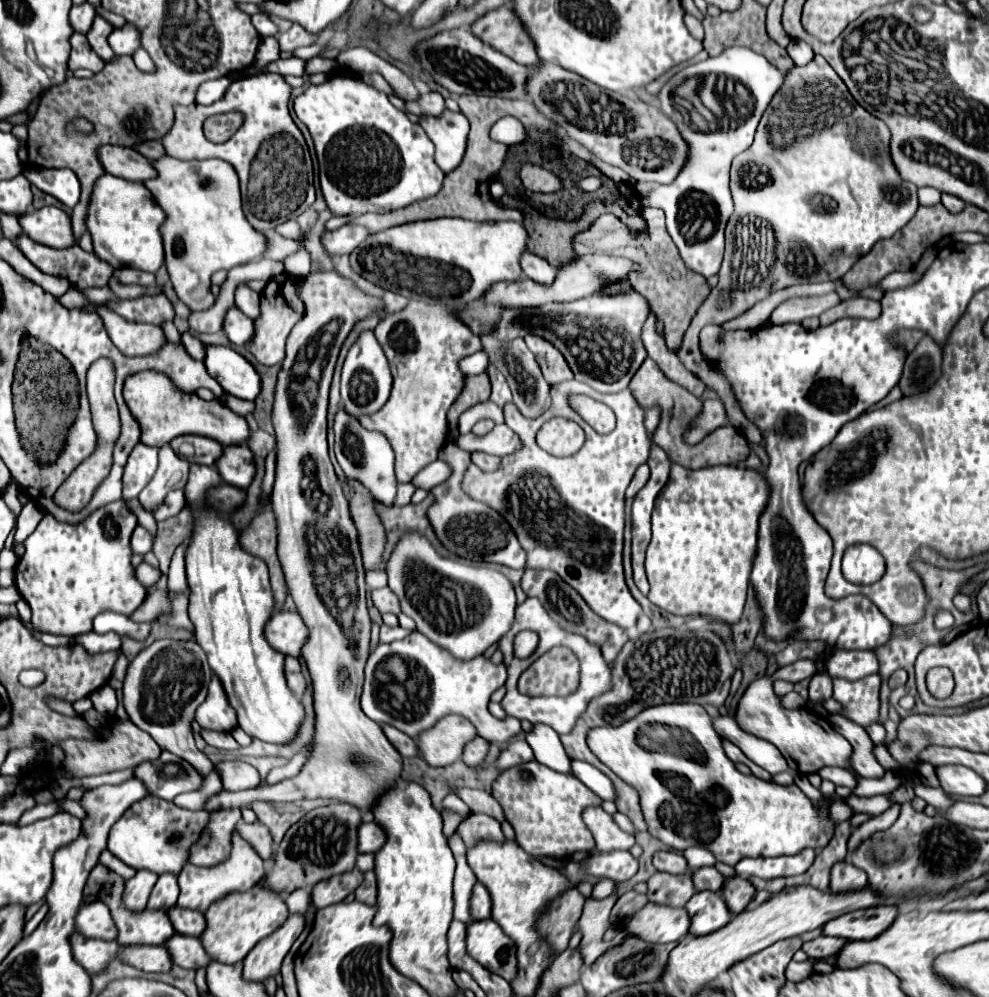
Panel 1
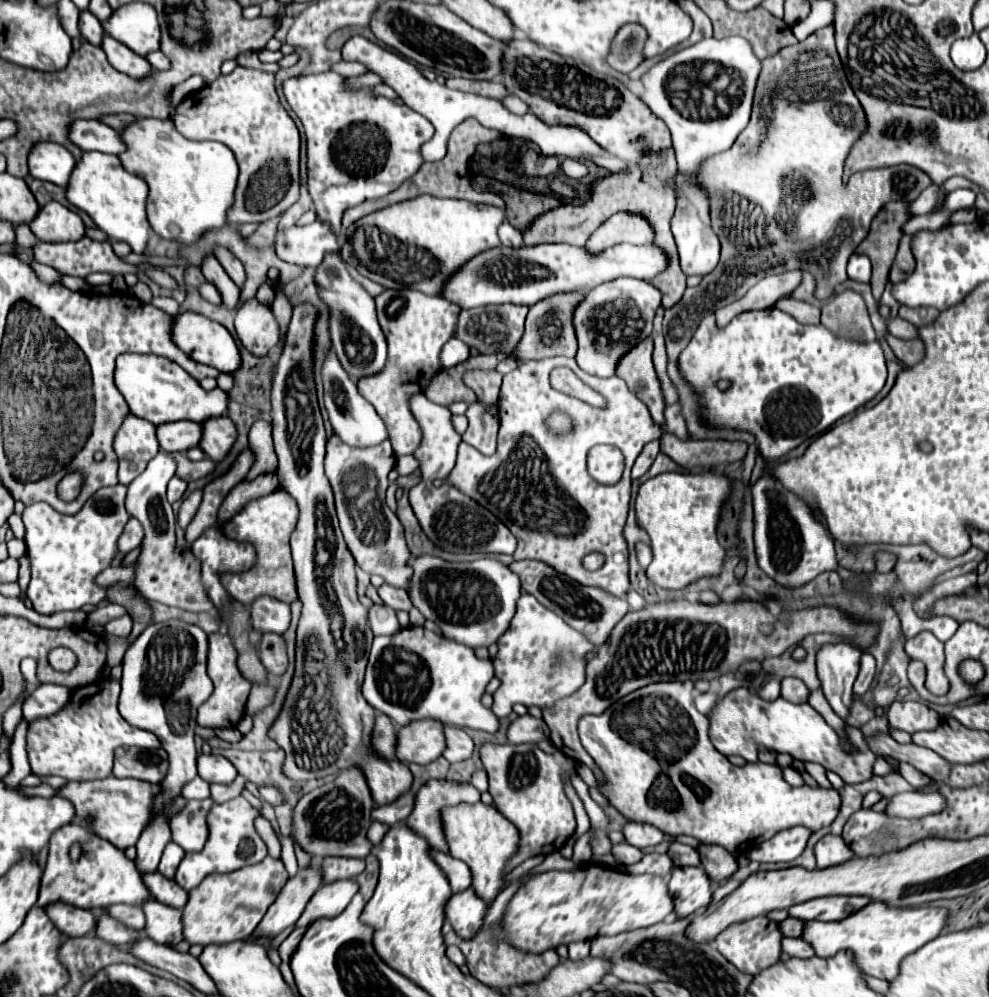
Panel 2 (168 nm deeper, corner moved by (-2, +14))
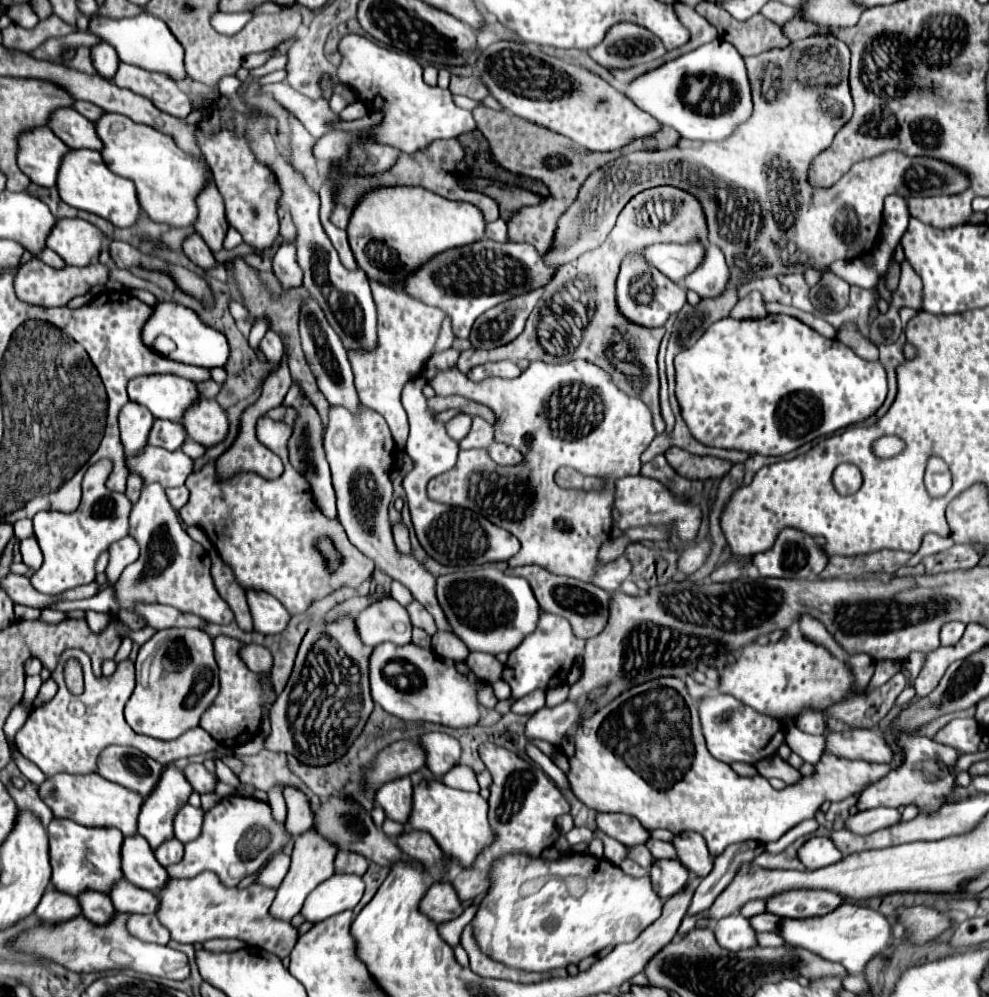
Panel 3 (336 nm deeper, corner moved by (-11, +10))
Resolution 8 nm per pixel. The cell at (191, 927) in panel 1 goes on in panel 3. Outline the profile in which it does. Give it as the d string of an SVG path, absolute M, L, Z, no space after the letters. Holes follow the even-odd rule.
M139 835L127 837L123 841L121 853L123 853L123 873L127 881L153 893L167 887L169 873L163 865L159 865L153 849L147 845L143 837Z

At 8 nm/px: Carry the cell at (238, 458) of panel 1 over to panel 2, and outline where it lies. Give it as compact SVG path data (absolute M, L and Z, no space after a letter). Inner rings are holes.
M226 415L210 417L202 423L202 441L198 447L212 461L222 461L234 441L236 441L236 427Z

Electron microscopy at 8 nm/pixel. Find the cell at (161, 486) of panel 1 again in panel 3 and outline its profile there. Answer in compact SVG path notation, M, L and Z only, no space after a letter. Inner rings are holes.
M149 483L141 489L141 497L133 505L129 517L129 533L141 545L141 555L121 573L119 581L115 583L115 595L125 611L131 611L135 601L143 601L171 605L183 613L197 615L207 623L233 621L231 609L213 587L207 551L181 527L181 517L167 501L167 493L159 483Z

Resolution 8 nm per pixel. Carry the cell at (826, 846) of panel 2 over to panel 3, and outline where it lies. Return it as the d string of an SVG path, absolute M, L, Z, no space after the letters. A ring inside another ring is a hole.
M811 837L801 849L799 859L805 863L807 869L821 869L829 867L843 859L837 845L831 841L831 837Z

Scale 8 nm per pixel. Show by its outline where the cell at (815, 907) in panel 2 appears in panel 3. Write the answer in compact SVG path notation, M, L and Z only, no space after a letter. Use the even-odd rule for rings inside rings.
M787 891L767 901L767 911L787 919L823 917L843 905L845 899L833 891Z

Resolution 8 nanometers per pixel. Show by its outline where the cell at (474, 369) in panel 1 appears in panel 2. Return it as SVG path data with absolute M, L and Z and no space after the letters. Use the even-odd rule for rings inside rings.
M450 339L444 347L442 347L442 361L440 361L440 367L442 369L450 369L462 361L468 359L468 345L462 343L462 341L456 341L456 339Z

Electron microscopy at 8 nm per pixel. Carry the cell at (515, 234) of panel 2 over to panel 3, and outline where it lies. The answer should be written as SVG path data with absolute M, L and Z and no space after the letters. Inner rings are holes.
M503 219L487 223L487 237L493 239L493 241L499 241L499 243L507 243L509 241L509 237L507 237L507 223Z

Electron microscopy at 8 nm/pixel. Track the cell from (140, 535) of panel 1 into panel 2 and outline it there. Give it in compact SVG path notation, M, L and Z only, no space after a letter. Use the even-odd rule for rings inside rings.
M134 517L126 523L120 539L118 539L118 553L126 555L130 553L132 549L136 549L142 541L142 527L138 525L138 521L134 521Z

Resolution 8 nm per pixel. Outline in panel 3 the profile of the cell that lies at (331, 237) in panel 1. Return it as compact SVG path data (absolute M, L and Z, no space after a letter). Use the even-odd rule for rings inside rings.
M285 243L273 257L273 271L281 283L281 287L299 287L303 281L303 269L295 261L295 245Z

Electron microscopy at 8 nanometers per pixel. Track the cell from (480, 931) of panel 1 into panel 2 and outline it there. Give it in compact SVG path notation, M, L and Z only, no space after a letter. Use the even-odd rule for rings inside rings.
M464 889L454 893L444 905L444 917L454 927L460 937L472 937L478 933L486 911L486 903L472 893L472 889Z

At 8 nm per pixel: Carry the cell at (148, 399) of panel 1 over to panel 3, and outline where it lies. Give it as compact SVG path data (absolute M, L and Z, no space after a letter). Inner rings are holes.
M171 373L139 375L127 385L129 399L147 407L155 419L181 423L191 409L191 403L201 399L197 383Z

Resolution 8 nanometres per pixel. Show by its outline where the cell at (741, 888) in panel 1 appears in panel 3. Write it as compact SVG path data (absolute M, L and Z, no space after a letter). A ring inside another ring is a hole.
M685 831L685 833L675 837L673 845L675 845L677 853L679 853L679 861L683 865L687 865L687 869L693 875L707 877L707 873L711 873L713 857L711 857L711 853L707 849L707 841L703 841L703 837L699 837L699 833Z

